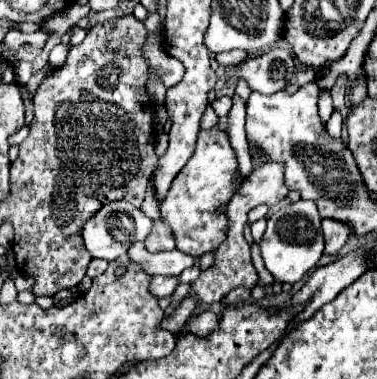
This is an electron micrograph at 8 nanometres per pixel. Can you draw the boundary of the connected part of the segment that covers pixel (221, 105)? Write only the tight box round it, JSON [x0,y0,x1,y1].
[211,96,231,118]

